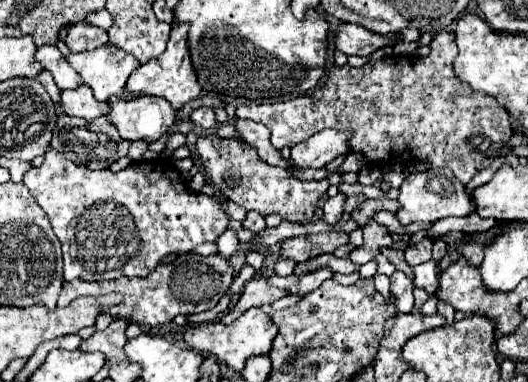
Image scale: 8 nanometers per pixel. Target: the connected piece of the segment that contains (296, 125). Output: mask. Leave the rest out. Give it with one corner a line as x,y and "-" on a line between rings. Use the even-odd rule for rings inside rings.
438,32
430,44
430,56
416,58
416,56
386,56
376,62
368,62
366,66
352,68
350,64
334,66
328,72
326,84
312,92
310,96
298,96
288,102
271,102
267,104
245,104
236,110
238,118
248,118
262,122
272,132
272,146
284,148
298,142
308,140
316,132
322,132
324,128
336,128
336,130
352,130
350,148
354,152
360,152
366,160
382,160
394,156
402,164
408,164
410,160
424,160
430,168
442,168
448,166
454,176
468,184
476,174
480,164
484,162
484,156
478,148
472,148
466,138
468,136
484,136
492,142
504,142
512,136
512,126
508,112
492,98
490,94
472,90
466,82
460,82
452,70
452,62
458,54
454,32

